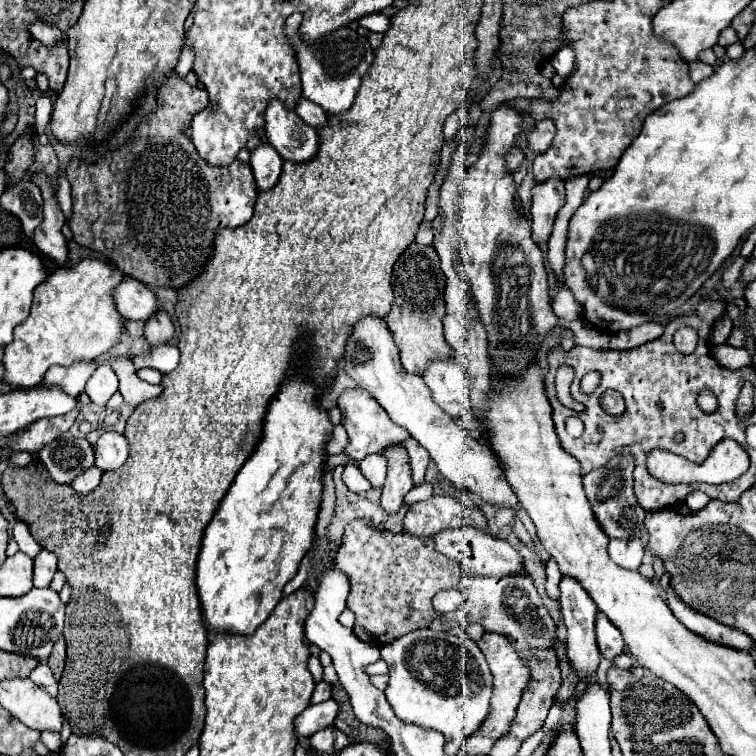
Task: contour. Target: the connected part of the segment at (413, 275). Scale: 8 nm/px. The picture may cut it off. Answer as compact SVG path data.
M412 242L394 264L392 274L394 306L386 316L386 326L394 336L402 366L410 374L422 374L430 360L446 358L452 348L444 340L442 318L444 318L444 274L440 270L440 258L434 246L420 246Z

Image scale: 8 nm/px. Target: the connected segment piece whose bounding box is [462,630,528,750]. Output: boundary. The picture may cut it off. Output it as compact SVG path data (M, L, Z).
M486 630L484 636L478 640L478 648L484 652L484 656L488 660L490 672L494 676L494 690L492 690L492 700L490 700L490 712L488 712L484 724L480 724L480 728L472 736L468 736L462 750L480 750L480 734L500 732L500 716L516 716L520 696L522 696L524 688L528 686L528 668L524 666L524 660L518 658L518 652L514 652L512 644L508 644L508 640L504 636L500 636L498 632Z

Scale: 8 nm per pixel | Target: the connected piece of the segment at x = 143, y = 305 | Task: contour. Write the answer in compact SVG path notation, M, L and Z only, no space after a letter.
M132 278L114 288L114 304L124 320L148 320L158 310L158 300L148 286Z

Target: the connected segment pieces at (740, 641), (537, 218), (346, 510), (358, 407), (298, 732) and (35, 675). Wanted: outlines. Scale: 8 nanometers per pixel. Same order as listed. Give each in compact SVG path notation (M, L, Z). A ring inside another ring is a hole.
M668 586L666 590L666 602L672 610L672 614L686 626L690 628L692 632L712 640L712 642L718 642L718 644L726 644L726 646L732 646L732 648L738 648L738 650L744 650L744 652L750 652L752 648L752 638L746 636L746 632L740 632L738 628L728 628L716 620L712 620L710 616L706 614L700 614L696 612L694 608L688 608L688 604L684 604L676 592Z
M546 180L536 184L532 190L532 240L536 244L548 242L552 234L552 226L558 210L564 206L564 182L562 180Z
M339 465L333 470L336 506L334 506L334 518L328 526L327 539L329 541L332 540L338 544L343 537L348 520L354 520L354 518L368 518L370 522L374 520L374 524L380 524L382 528L395 531L395 533L404 530L403 519L409 509L408 505L404 505L395 516L387 515L378 504L372 504L369 500L365 500L365 497L349 491L342 481L343 471L343 465ZM388 519L395 519L390 520L394 524L389 524Z
M352 388L352 390L344 390L338 398L338 408L342 412L342 424L348 432L348 444L346 444L346 454L360 462L364 456L368 454L376 454L382 452L384 448L392 446L392 444L404 444L404 440L410 436L402 426L398 426L396 422L390 420L390 416L384 412L384 408L376 402L376 398L364 390L364 388Z
M326 700L322 704L310 704L300 716L296 716L294 736L298 740L308 738L308 736L316 734L318 730L332 726L336 714L338 714L338 704L334 700Z
M38 660L38 666L32 670L30 678L34 680L34 684L38 684L40 688L44 688L50 696L58 694L58 682L54 680L54 674L52 674L50 666L46 664L46 660Z

